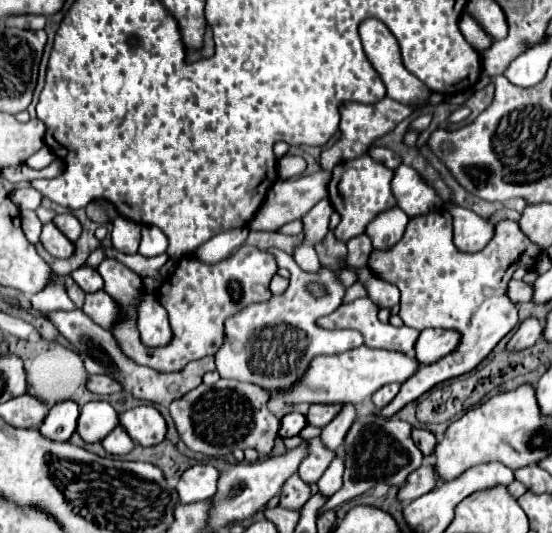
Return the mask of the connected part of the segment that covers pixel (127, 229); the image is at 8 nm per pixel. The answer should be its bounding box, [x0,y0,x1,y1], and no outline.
[112,216,140,254]

